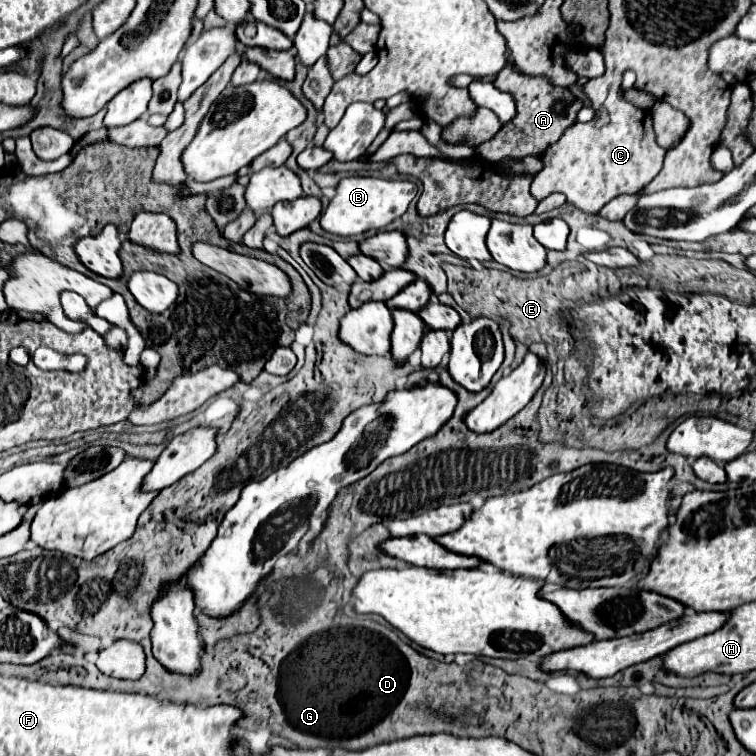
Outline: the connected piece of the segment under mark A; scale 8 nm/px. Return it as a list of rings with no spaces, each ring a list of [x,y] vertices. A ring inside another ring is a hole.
[[[511,63],[497,75],[495,87],[515,97],[515,103],[519,105],[519,117],[515,117],[511,125],[501,127],[493,139],[477,147],[477,153],[491,163],[499,163],[503,159],[521,161],[523,157],[529,155],[541,155],[575,123],[575,117],[583,107],[583,101],[573,93],[569,93],[569,89],[555,87],[541,77],[521,77],[521,73],[515,73],[515,69],[511,69]]]

